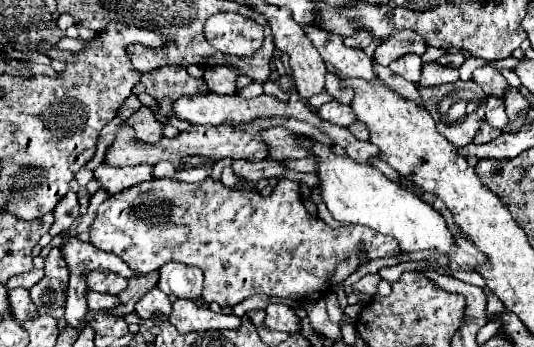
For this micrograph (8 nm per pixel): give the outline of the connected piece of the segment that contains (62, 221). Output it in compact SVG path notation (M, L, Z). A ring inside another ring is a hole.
M69 191L56 205L53 214L55 221L49 229L53 237L70 228L74 220L80 215L80 204L77 193Z

